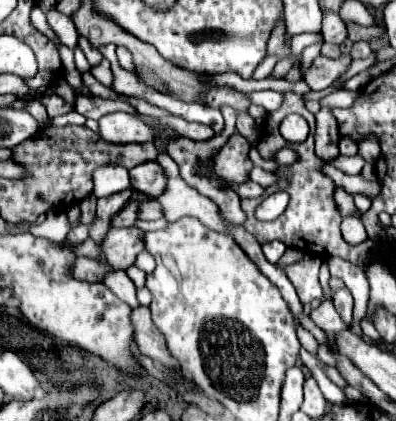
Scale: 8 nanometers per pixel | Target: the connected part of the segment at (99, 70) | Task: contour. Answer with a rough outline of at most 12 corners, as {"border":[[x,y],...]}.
{"border":[[107,59],[92,67],[90,73],[112,89],[113,74]]}

